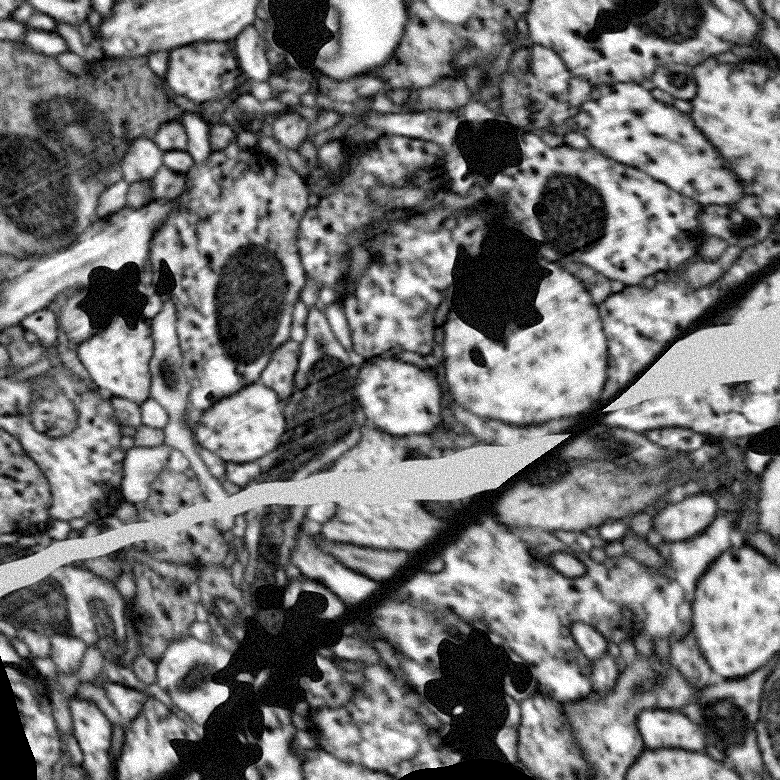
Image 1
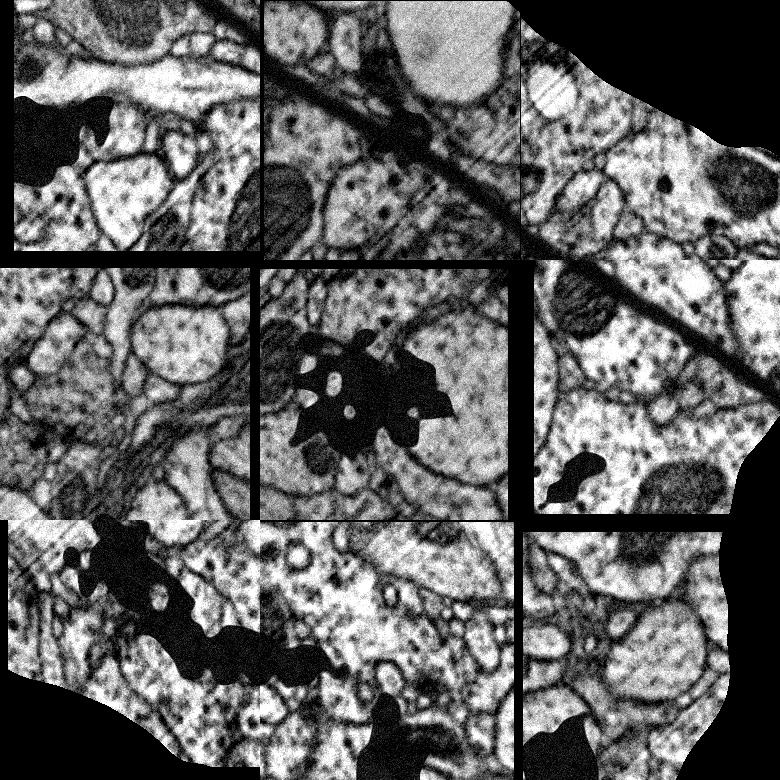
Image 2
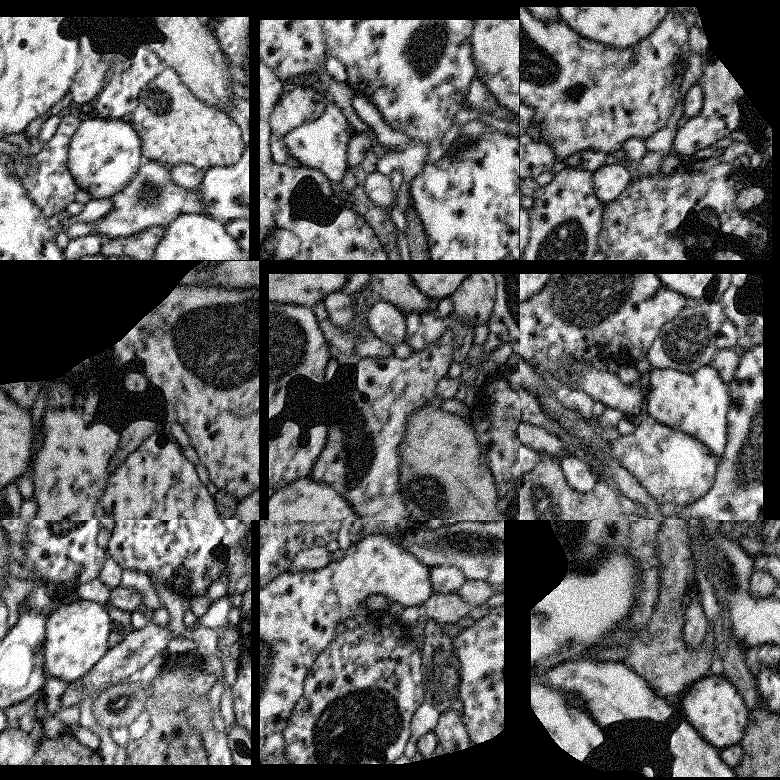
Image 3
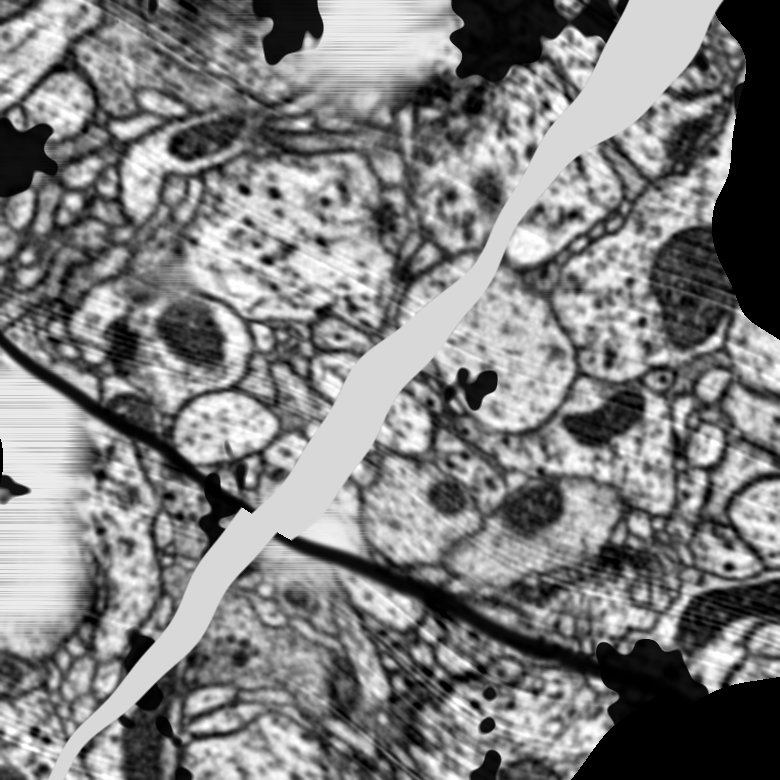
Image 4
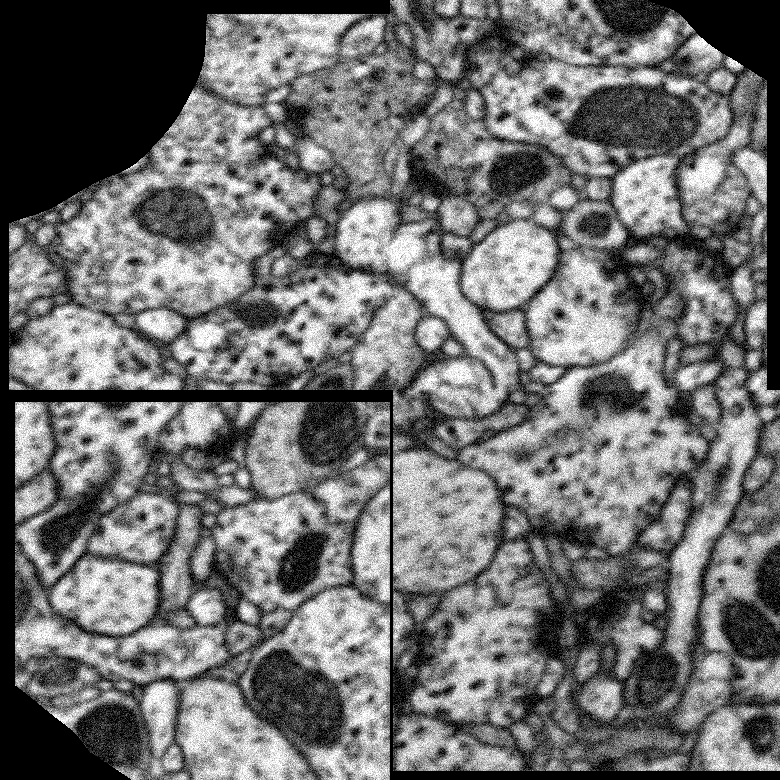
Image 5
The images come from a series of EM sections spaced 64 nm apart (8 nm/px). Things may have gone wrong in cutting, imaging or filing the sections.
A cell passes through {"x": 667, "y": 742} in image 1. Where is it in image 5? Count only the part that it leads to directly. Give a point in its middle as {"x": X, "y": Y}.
{"x": 35, "y": 495}

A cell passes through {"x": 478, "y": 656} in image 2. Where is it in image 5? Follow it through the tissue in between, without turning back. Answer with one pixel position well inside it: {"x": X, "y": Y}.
{"x": 275, "y": 555}

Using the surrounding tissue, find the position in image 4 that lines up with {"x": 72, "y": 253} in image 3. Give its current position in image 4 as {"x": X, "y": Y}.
{"x": 255, "y": 328}

